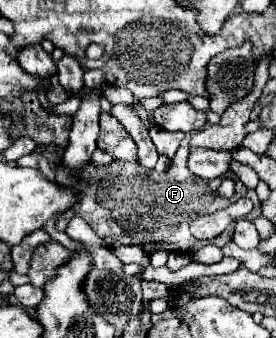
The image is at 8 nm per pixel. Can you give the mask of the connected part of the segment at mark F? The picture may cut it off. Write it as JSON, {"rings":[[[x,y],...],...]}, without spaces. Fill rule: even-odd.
{"rings":[[[186,147],[178,149],[176,157],[164,173],[158,173],[154,169],[146,171],[136,161],[112,161],[108,167],[100,169],[90,163],[80,175],[74,171],[70,173],[70,169],[62,165],[62,169],[56,173],[56,181],[62,187],[72,187],[76,191],[78,201],[72,211],[86,219],[86,223],[96,231],[98,237],[102,237],[110,247],[140,245],[150,255],[160,249],[178,253],[198,251],[204,243],[190,235],[188,225],[202,211],[222,209],[236,199],[224,199],[218,193],[220,183],[228,177],[236,183],[236,195],[240,195],[240,191],[244,191],[246,187],[238,179],[234,179],[232,173],[226,173],[224,177],[218,177],[214,181],[190,173]]]}

